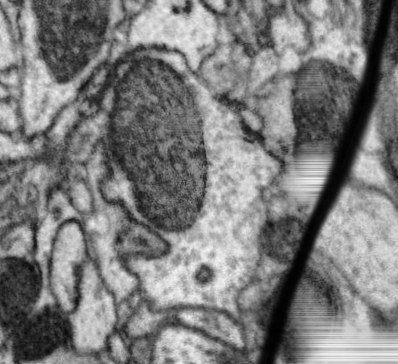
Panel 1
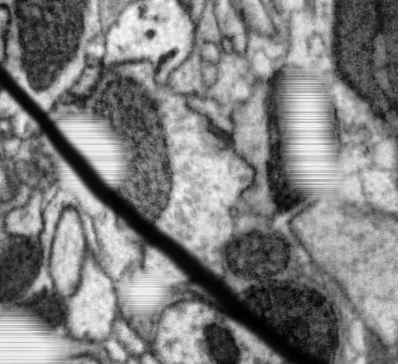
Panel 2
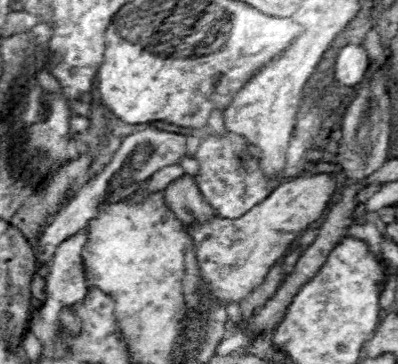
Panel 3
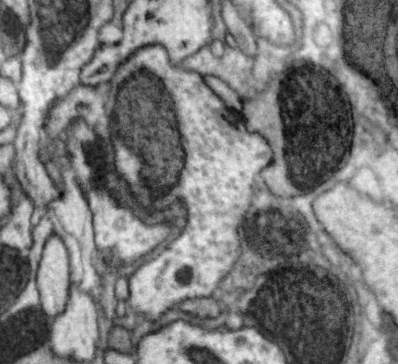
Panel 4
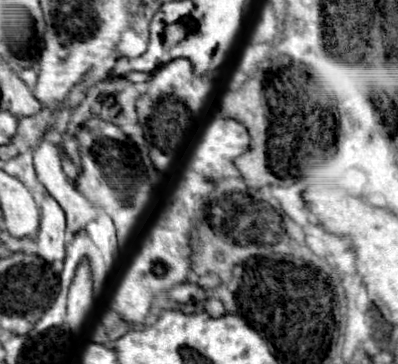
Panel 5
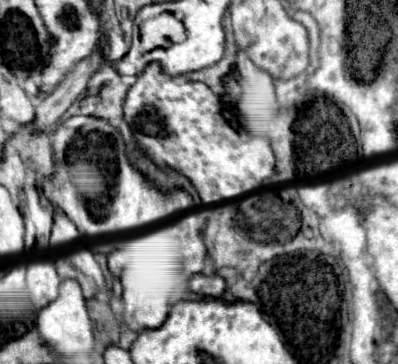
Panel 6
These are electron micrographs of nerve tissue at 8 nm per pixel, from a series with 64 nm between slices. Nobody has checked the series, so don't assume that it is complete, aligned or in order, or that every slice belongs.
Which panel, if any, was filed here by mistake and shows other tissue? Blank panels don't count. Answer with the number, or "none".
3

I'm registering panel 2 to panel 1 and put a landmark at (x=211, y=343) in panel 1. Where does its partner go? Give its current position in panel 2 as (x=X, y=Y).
(x=212, y=317)

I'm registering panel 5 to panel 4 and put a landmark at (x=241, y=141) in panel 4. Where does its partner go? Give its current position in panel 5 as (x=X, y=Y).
(x=216, y=130)

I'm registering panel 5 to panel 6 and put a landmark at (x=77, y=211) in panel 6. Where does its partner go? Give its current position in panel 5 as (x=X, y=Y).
(x=98, y=204)

